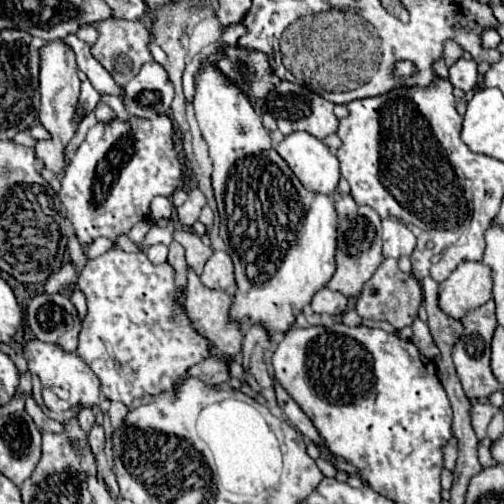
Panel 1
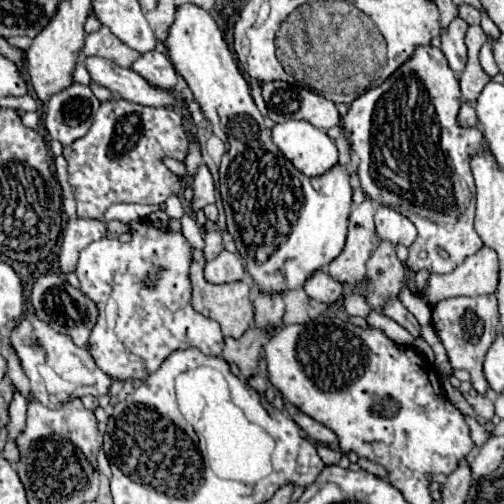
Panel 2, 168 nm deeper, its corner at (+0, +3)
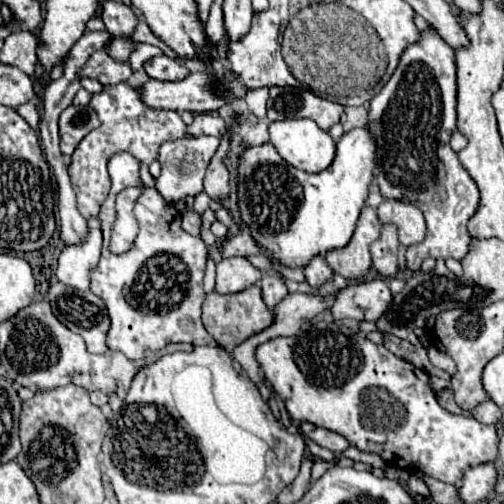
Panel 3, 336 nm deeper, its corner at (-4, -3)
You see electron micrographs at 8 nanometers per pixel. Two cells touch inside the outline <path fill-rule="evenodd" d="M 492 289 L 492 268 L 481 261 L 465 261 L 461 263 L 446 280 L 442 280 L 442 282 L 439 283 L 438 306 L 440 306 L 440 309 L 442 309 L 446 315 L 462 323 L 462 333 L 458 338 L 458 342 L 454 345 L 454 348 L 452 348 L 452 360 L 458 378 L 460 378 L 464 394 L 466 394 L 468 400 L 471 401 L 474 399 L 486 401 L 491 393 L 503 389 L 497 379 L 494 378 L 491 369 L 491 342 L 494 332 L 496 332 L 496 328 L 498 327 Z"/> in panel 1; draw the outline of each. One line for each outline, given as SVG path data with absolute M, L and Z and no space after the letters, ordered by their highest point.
M465 261L446 280L439 283L438 306L453 319L460 320L467 311L493 298L493 271L481 261Z
M491 298L484 305L470 309L459 321L462 323L463 330L458 342L452 348L455 371L460 378L464 394L468 400L486 401L491 393L503 389L497 379L494 378L491 369L491 342L498 327L495 301Z

